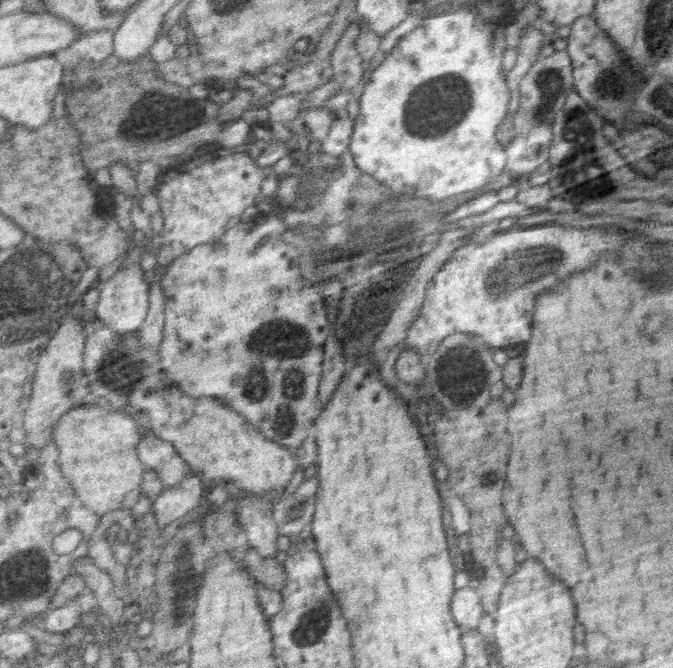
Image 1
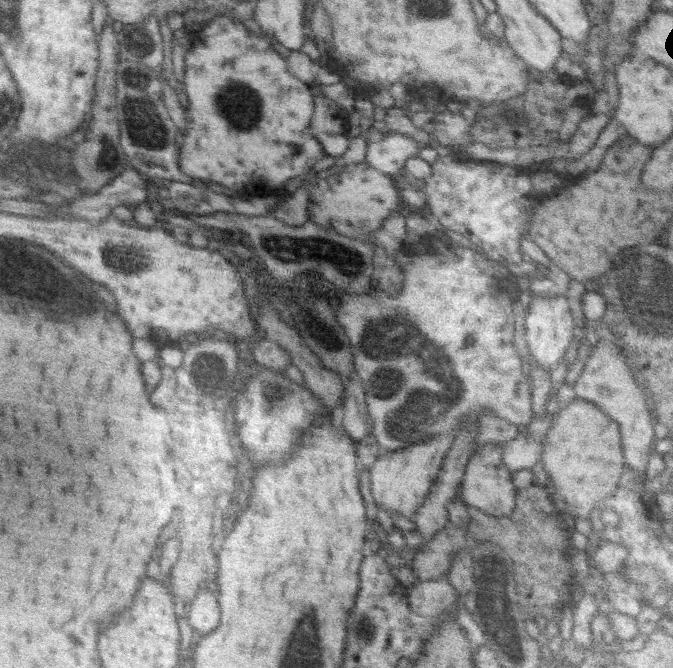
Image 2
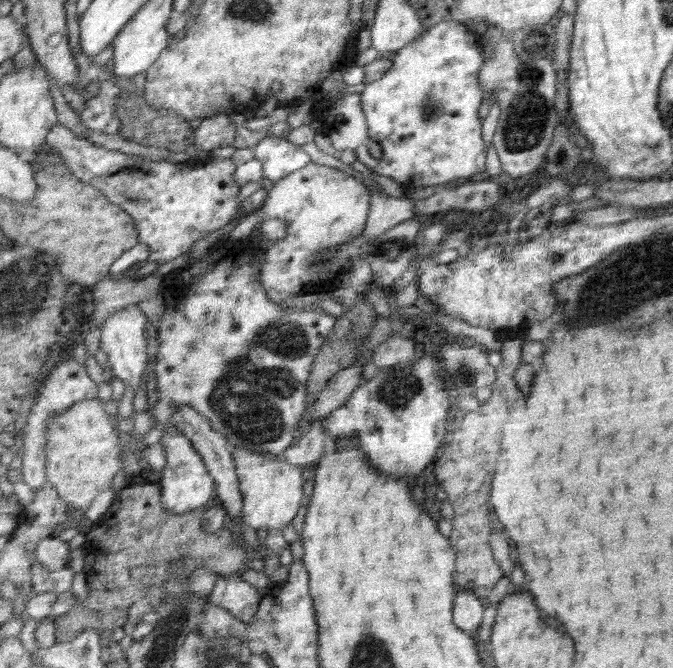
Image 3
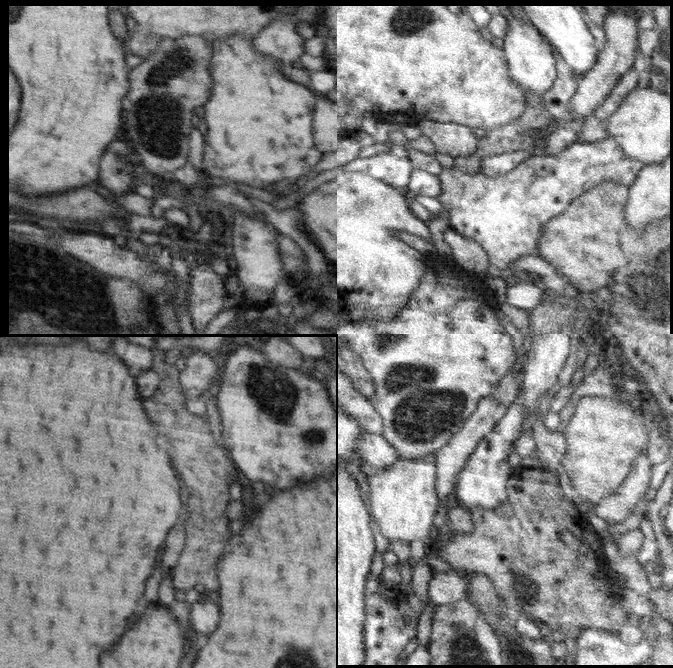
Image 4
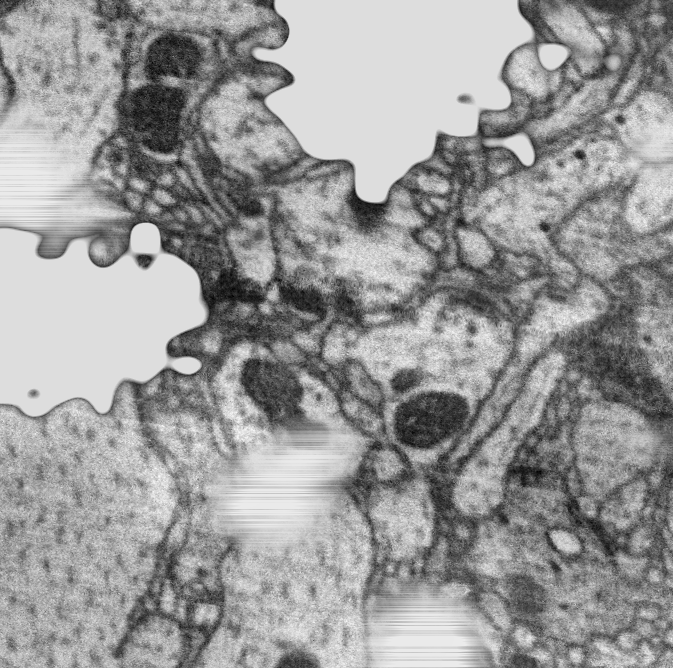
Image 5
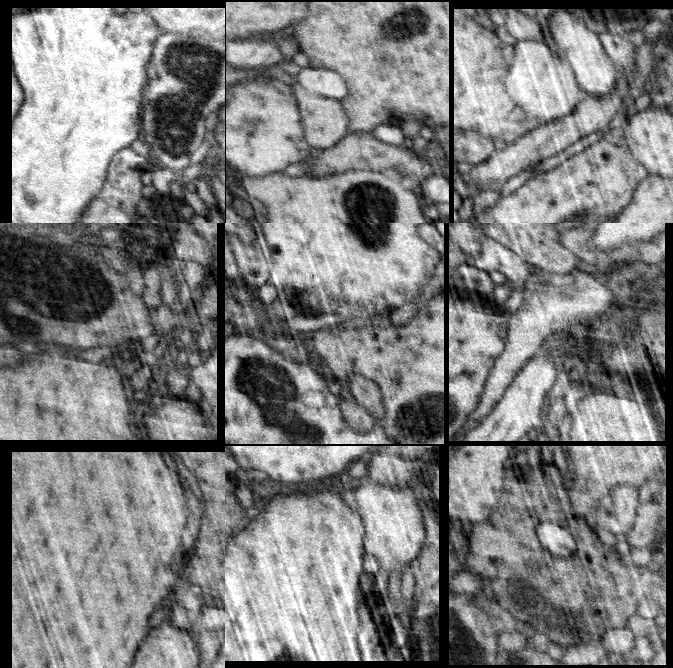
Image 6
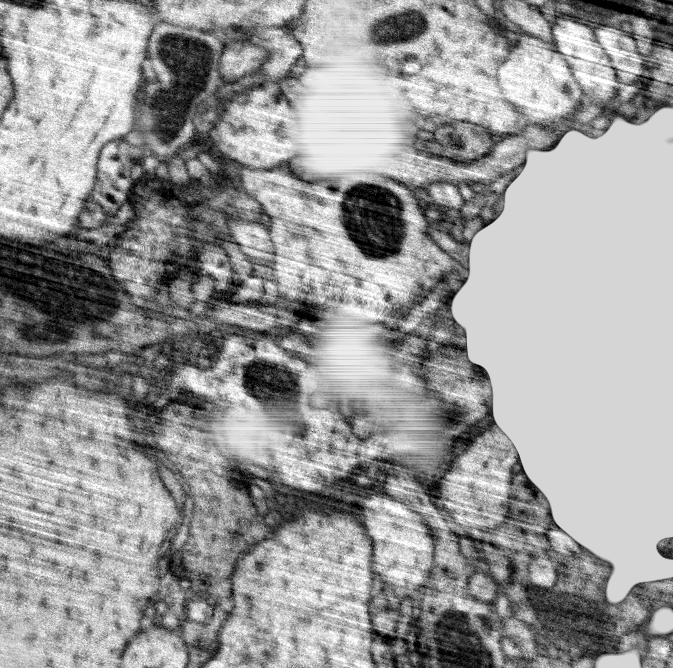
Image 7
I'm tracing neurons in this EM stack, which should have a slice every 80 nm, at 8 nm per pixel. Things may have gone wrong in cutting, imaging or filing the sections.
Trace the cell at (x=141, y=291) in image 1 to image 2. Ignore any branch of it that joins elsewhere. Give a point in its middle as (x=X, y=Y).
(x=549, y=325)

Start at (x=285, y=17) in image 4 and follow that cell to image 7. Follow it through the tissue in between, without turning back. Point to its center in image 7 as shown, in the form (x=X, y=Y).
(x=238, y=60)

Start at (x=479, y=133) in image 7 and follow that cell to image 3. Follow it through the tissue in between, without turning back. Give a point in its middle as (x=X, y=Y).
(x=219, y=130)

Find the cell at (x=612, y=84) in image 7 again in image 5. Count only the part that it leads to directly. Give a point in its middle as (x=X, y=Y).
(x=583, y=45)

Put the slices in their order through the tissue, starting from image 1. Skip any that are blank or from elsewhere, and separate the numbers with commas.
1, 2, 3, 4, 5, 6, 7

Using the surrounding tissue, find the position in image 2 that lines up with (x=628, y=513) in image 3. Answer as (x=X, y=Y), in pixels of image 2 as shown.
(x=44, y=513)

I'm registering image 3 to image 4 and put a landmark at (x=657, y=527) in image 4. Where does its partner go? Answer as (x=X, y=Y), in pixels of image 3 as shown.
(x=16, y=531)

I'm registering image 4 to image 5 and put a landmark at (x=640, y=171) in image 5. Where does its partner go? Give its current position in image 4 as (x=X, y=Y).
(x=636, y=177)

